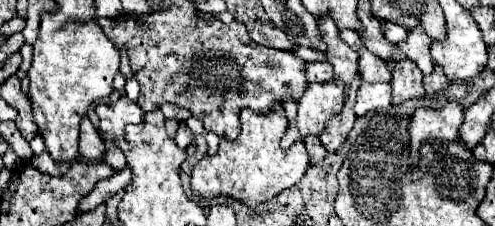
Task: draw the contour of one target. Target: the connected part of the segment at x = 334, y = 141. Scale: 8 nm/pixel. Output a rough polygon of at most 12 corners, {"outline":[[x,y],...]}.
{"outline":[[357,76],[337,118],[331,118],[321,134],[327,152],[339,150],[357,116],[353,98],[361,86]]}

